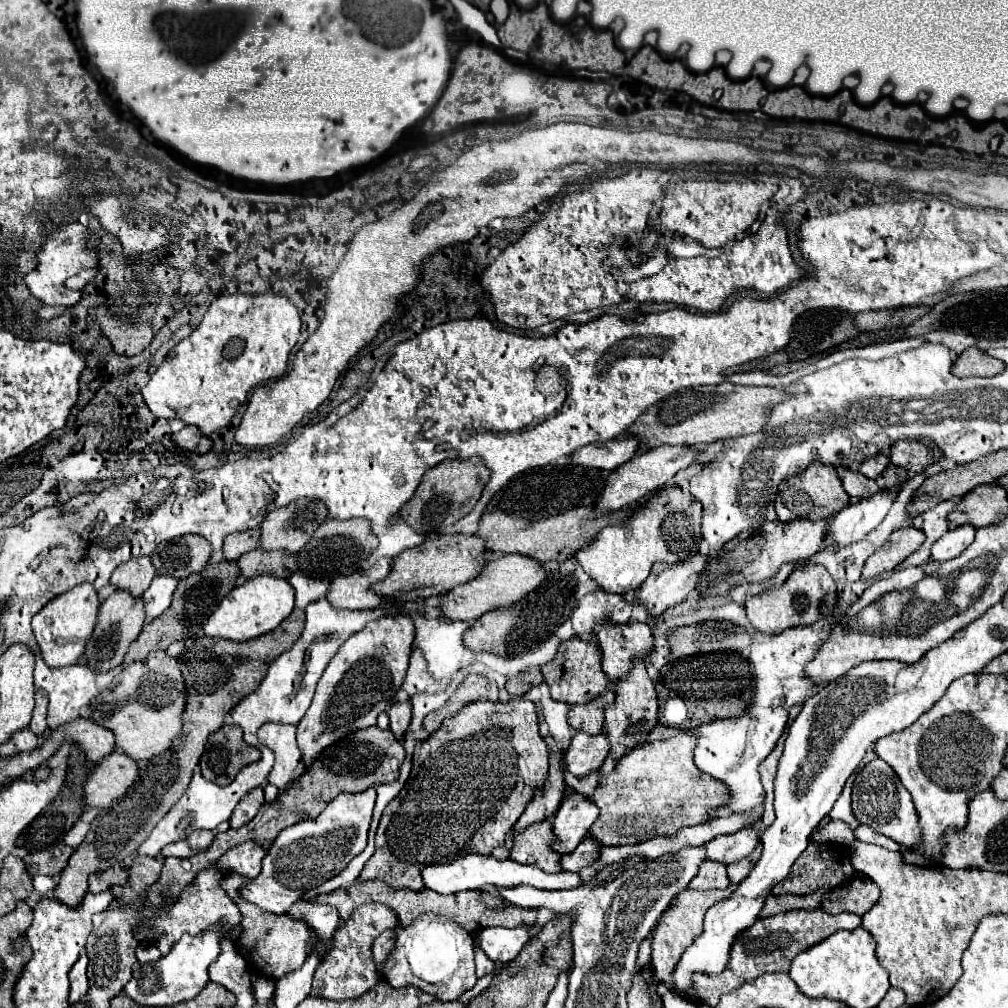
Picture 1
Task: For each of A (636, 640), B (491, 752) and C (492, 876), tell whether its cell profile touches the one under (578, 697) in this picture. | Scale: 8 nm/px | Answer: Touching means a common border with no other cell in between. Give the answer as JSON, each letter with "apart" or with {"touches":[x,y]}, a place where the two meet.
{"A":{"touches":[601,661]},"B":"apart","C":"apart"}

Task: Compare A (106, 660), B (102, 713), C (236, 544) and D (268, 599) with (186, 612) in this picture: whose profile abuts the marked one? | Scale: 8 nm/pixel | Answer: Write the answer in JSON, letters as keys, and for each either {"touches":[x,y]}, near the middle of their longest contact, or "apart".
{"A":{"touches":[132,642]},"B":{"touches":[145,657]},"C":{"touches":[229,560]},"D":{"touches":[218,604]}}

